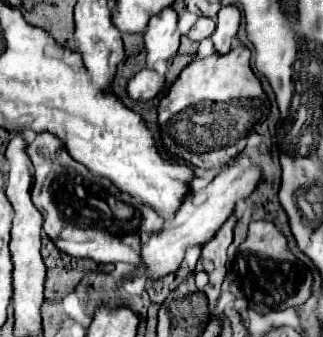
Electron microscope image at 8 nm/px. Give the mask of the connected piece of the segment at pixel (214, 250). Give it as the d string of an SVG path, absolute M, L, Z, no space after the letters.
M232 214L222 224L218 234L202 246L198 270L204 270L210 276L210 282L202 288L202 292L206 292L206 296L218 296L220 294L220 286L222 286L222 280L226 276L226 248L232 242L234 226L236 226L236 214Z

